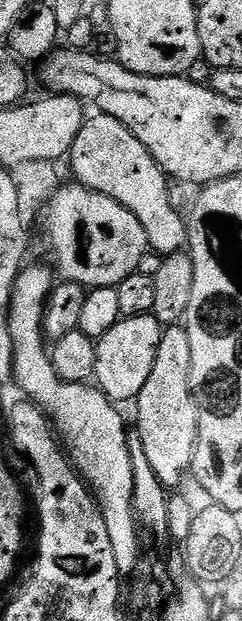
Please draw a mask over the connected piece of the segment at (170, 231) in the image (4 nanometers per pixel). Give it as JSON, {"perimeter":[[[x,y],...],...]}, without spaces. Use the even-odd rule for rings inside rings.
{"perimeter":[[[104,113],[94,116],[84,120],[69,154],[71,169],[75,172],[74,180],[86,189],[117,199],[121,207],[133,211],[133,215],[141,219],[148,246],[154,252],[160,255],[180,252],[187,243],[187,223],[184,214],[179,214],[171,202],[167,174],[155,162],[153,155],[149,155],[145,143],[129,131],[129,127]]]}

